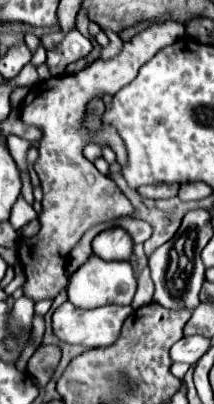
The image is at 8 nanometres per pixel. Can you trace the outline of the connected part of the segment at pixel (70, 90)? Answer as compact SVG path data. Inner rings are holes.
M178 22L152 24L136 34L130 42L124 42L122 52L116 58L94 60L78 74L40 80L30 88L26 100L22 102L20 116L28 124L44 128L44 138L40 140L40 158L34 164L34 170L42 182L44 210L38 218L40 232L18 242L18 256L26 272L24 296L36 302L46 298L52 300L68 284L68 276L64 270L66 258L72 246L82 238L82 234L100 222L132 214L132 204L126 200L114 180L100 174L96 166L84 158L82 152L88 144L88 138L80 136L80 128L88 114L90 98L104 98L106 94L114 96L120 88L136 78L144 62L148 62L160 48L176 42L184 34L186 28Z

